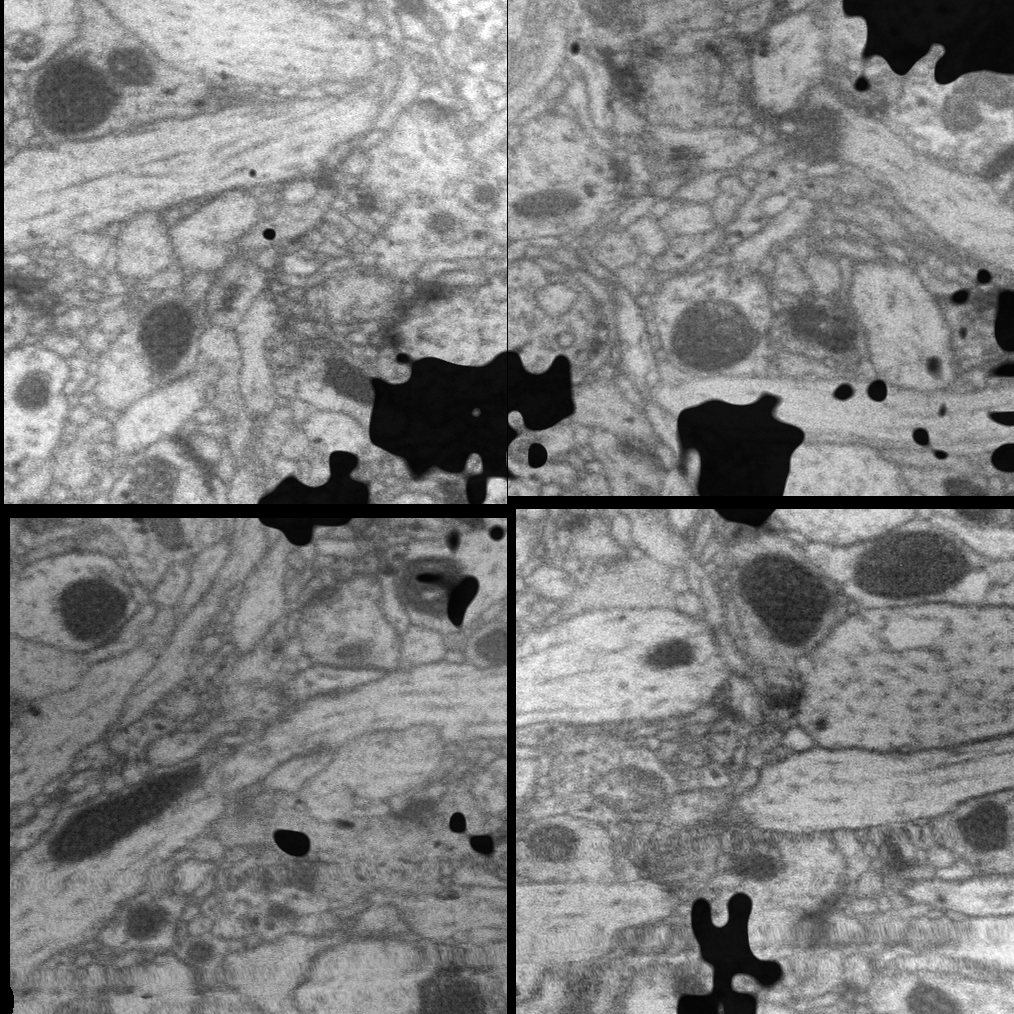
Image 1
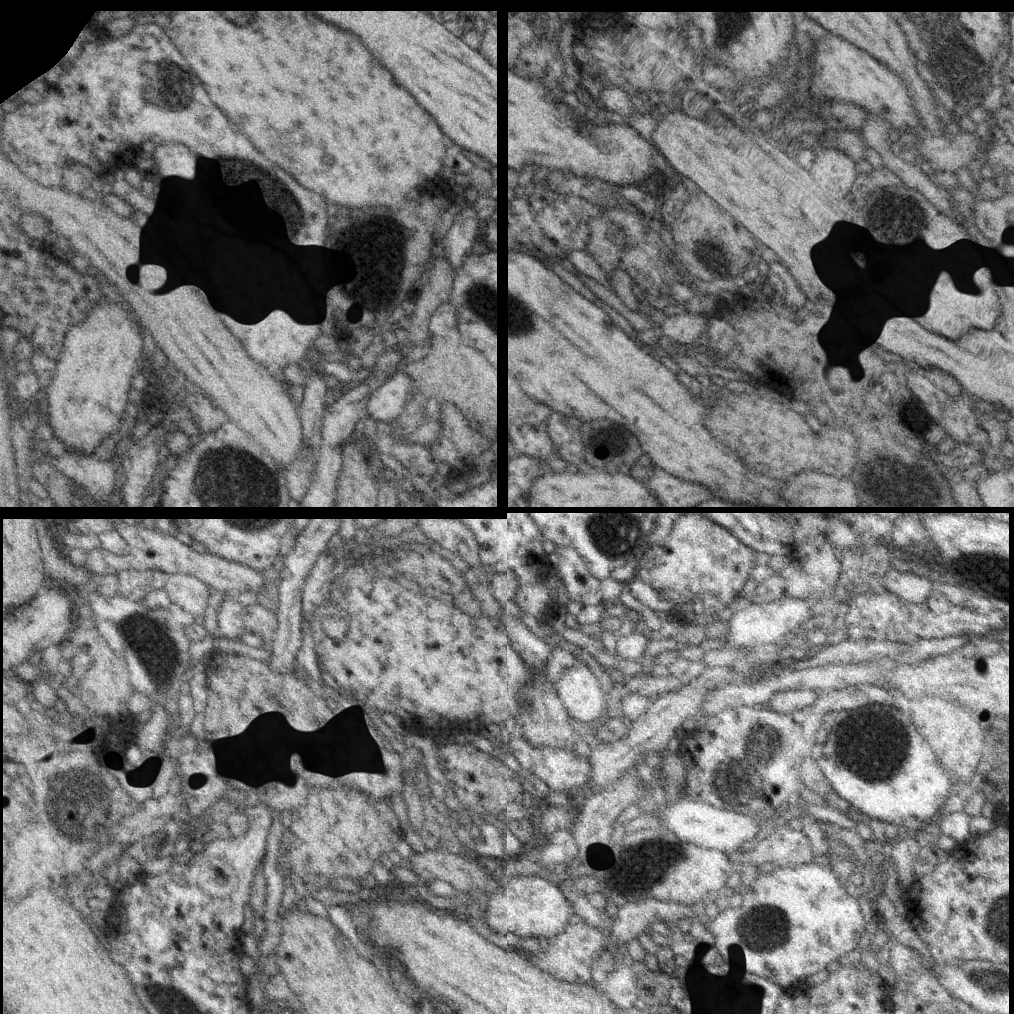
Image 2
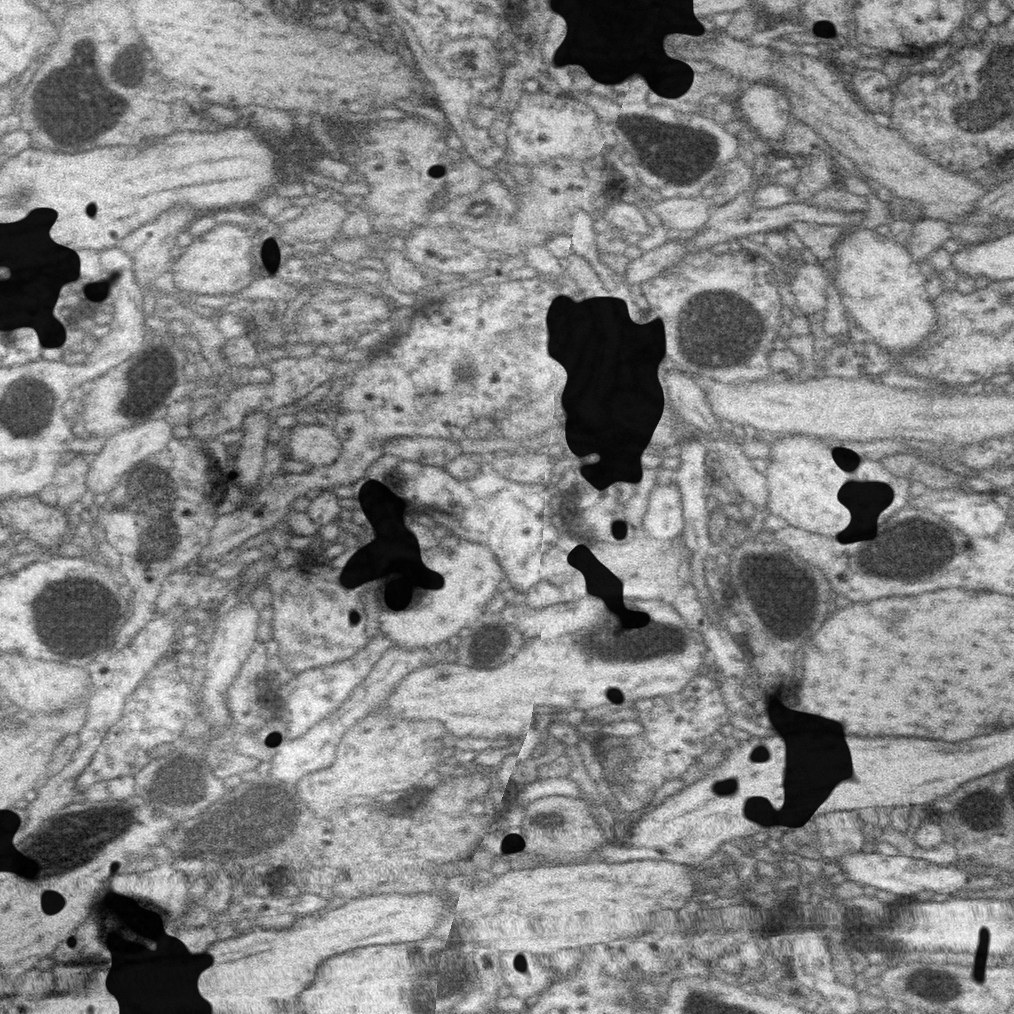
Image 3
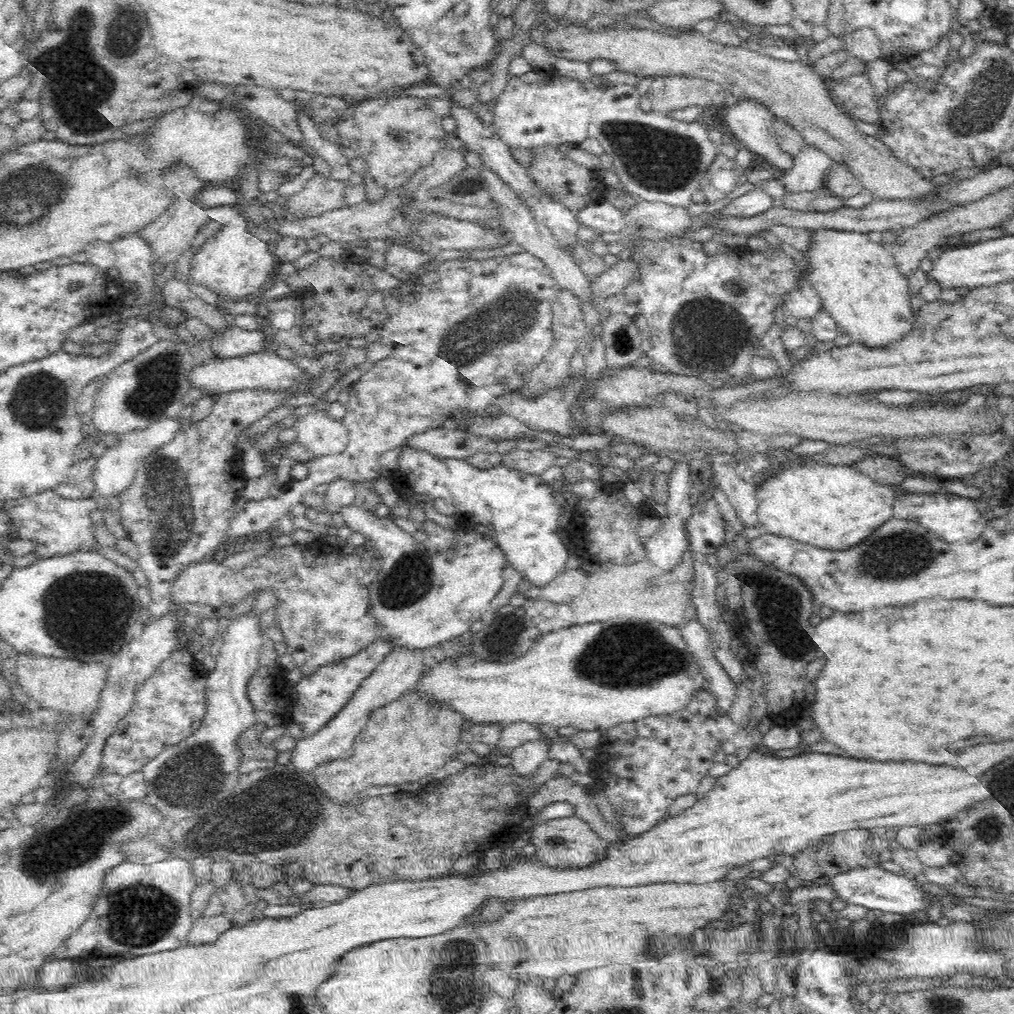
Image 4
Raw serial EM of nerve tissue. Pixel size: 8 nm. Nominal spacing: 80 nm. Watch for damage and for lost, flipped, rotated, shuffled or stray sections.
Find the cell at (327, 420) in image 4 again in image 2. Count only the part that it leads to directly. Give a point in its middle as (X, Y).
(583, 696)

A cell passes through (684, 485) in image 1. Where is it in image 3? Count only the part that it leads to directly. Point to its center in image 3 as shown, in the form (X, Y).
(664, 518)

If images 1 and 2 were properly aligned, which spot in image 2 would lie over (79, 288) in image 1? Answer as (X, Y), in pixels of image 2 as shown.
(658, 968)

